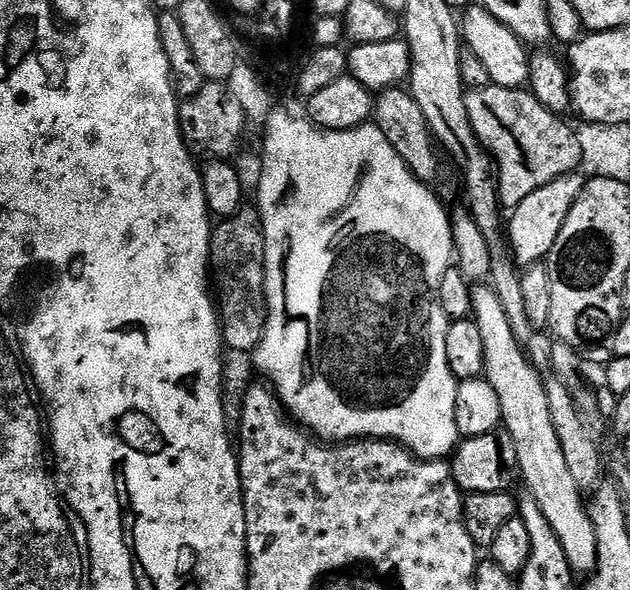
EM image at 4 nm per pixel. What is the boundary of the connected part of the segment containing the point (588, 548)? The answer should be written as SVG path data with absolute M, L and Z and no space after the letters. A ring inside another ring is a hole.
M491 287L471 289L471 319L482 330L484 347L484 376L494 386L500 403L500 419L503 427L515 443L517 469L524 480L529 495L534 497L550 522L558 540L562 542L567 560L575 573L595 571L597 564L597 536L591 515L582 504L583 493L568 470L568 464L555 433L547 406L545 381L540 380L534 365L528 361L525 345L518 342L510 326L510 318L502 308L502 302Z

